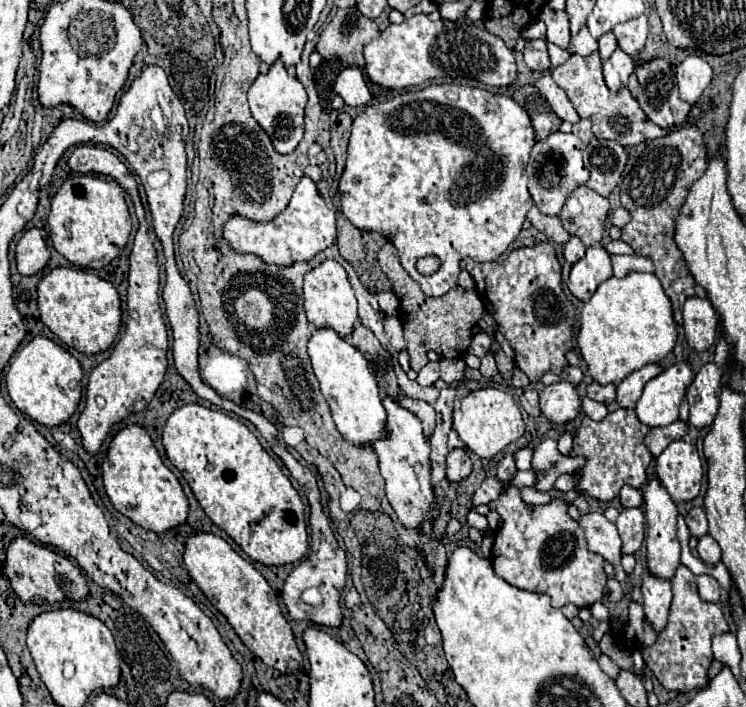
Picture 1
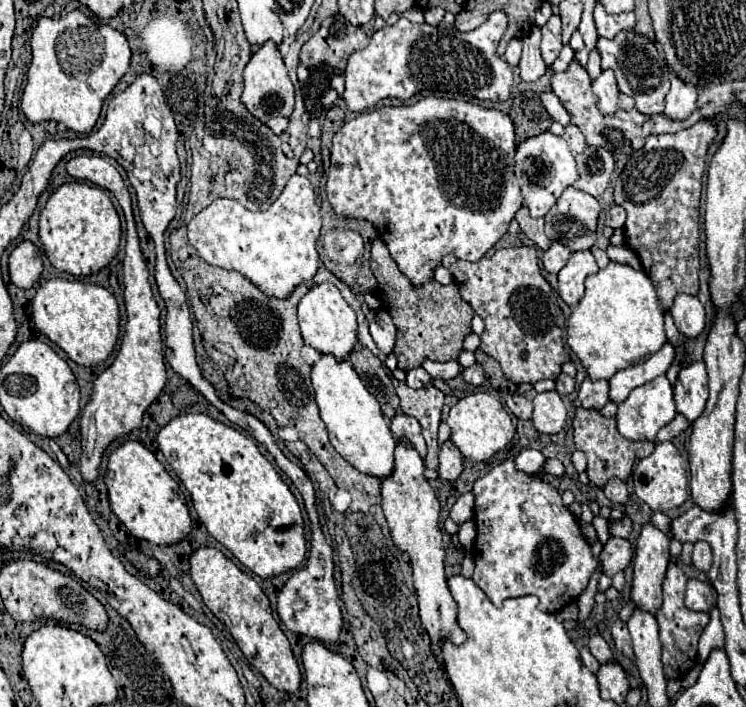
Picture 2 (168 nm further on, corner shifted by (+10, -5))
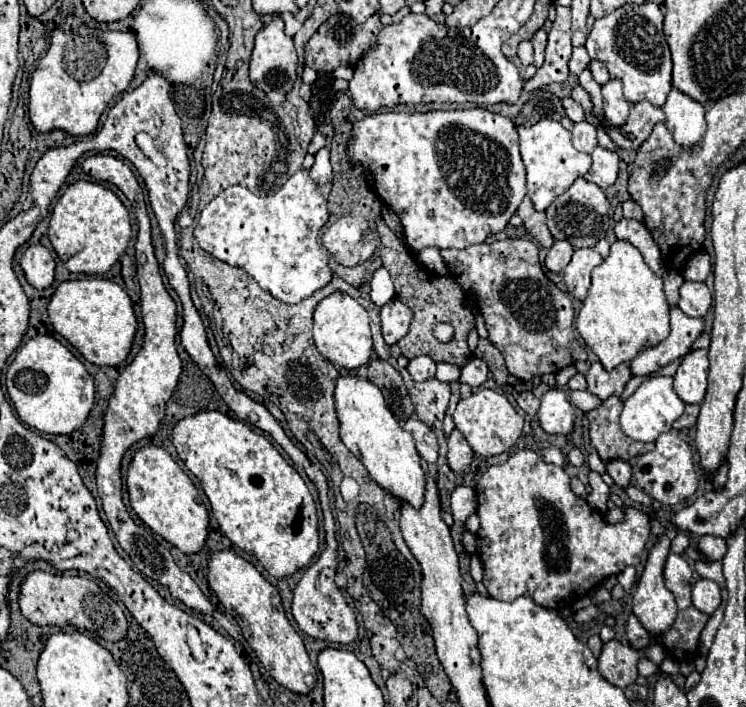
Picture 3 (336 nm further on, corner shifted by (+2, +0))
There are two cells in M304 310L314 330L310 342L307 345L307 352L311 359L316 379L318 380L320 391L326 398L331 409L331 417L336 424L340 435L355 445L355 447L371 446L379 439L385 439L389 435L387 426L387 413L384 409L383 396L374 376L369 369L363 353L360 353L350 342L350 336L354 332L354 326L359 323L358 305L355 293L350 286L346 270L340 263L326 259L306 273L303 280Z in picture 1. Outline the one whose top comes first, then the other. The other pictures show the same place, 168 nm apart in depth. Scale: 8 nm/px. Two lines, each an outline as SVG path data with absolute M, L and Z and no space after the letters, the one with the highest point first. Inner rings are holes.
M326 259L306 273L303 280L304 310L314 329L333 329L342 339L350 339L354 326L359 323L358 305L346 270L340 263Z
M314 329L307 352L311 359L320 391L331 409L331 417L340 435L355 447L371 446L389 435L387 413L383 396L369 369L363 353L360 353L350 339L342 339L333 329Z

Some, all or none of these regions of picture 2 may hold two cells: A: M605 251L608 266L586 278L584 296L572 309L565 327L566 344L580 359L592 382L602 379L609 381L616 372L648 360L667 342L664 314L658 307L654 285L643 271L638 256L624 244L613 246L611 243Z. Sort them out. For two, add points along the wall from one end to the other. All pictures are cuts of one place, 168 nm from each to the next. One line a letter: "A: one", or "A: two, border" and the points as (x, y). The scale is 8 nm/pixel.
A: two, border (609, 261), (616, 261), (642, 270)

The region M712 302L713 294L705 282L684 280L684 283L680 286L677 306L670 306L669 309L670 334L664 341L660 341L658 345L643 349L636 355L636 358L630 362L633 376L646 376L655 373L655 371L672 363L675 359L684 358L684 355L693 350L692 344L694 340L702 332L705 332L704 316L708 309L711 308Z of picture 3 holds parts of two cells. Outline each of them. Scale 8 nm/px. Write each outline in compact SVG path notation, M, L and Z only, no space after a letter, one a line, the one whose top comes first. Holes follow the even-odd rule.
M688 281L680 286L677 307L688 317L704 317L713 302L713 294L705 282Z
M670 306L670 334L654 347L643 349L630 362L633 376L646 376L693 350L694 340L705 332L704 317L688 317L677 306Z

